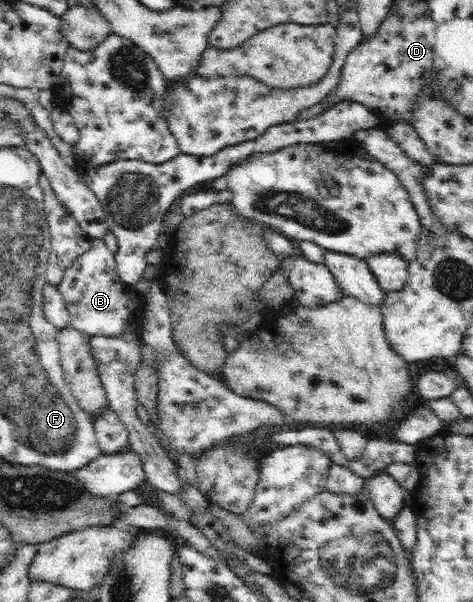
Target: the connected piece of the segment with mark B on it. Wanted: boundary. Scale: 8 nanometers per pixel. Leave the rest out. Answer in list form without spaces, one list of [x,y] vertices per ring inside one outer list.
[[[102,238],[90,239],[90,249],[80,256],[78,259],[65,271],[62,283],[58,284],[59,291],[66,302],[66,309],[69,313],[69,326],[76,330],[85,332],[89,336],[126,336],[130,326],[137,327],[140,320],[140,304],[133,304],[130,294],[132,290],[128,288],[128,283],[122,282],[117,274],[115,264],[115,254],[110,252]]]

